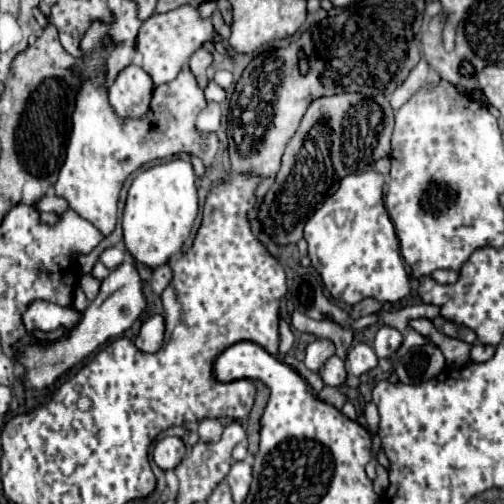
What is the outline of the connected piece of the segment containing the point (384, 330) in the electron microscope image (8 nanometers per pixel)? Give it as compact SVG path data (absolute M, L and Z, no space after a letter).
M385 325L377 331L375 341L373 341L373 349L375 349L377 357L389 357L399 349L401 341L403 341L403 335L397 329Z

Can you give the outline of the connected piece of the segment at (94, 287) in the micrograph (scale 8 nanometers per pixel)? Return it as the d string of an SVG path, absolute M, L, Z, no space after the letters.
M83 275L81 281L79 281L79 287L83 289L87 301L91 301L91 293L97 293L97 291L99 291L99 285L101 285L101 281L97 281L97 279L91 277L91 275Z

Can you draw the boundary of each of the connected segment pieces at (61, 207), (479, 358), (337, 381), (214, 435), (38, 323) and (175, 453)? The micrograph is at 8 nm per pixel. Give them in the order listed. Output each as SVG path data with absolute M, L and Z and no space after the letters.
M45 195L37 201L37 211L55 211L55 213L65 213L69 209L69 203L63 197L57 195Z
M475 343L473 349L471 349L471 359L473 359L475 363L485 363L485 361L489 361L493 355L495 355L495 347L491 347L491 345Z
M333 355L333 357L331 357L331 359L329 359L329 361L327 361L327 363L321 367L319 375L321 375L321 379L325 381L325 385L339 387L339 385L345 381L345 377L347 377L343 359L339 359L337 355Z
M217 419L199 421L199 437L201 437L201 441L215 443L215 441L219 441L221 433L223 433L223 425Z
M33 301L23 315L23 323L29 331L33 331L33 329L53 331L61 325L71 329L79 321L79 317L81 317L81 313L73 307L59 307L55 303L47 303L47 301Z
M163 437L153 447L153 461L163 469L175 469L179 461L185 457L185 443L179 437Z

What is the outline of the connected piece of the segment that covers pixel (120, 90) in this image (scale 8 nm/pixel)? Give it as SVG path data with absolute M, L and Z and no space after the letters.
M137 65L123 69L109 89L109 103L121 119L143 117L149 109L149 101L151 77L147 77L147 73Z

